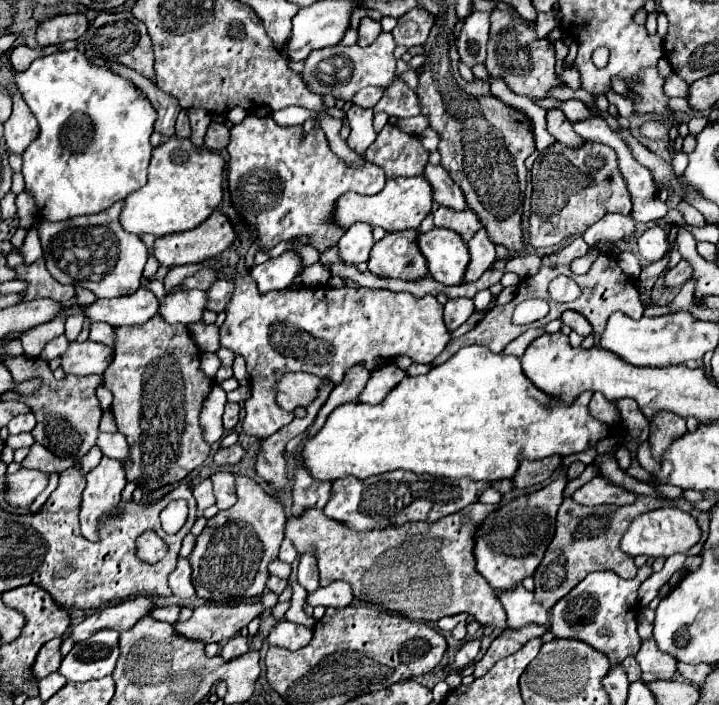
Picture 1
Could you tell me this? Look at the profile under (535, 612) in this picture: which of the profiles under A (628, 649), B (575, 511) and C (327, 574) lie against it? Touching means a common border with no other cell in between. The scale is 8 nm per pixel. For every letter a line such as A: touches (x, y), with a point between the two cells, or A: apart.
A: touches (549, 618)
B: touches (538, 602)
C: touches (502, 607)

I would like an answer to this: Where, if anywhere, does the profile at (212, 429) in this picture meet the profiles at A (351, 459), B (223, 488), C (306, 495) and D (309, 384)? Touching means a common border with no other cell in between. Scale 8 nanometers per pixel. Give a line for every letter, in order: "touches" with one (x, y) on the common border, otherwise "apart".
A: apart
B: apart
C: apart
D: apart

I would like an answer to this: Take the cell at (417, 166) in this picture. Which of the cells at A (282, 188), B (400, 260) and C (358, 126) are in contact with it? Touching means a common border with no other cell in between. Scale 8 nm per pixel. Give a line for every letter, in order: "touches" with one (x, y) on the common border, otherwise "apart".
A: touches (378, 167)
B: apart
C: touches (370, 144)

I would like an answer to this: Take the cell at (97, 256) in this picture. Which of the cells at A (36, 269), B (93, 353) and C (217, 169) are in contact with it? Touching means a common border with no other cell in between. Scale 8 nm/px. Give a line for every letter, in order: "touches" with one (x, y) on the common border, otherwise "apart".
A: touches (54, 277)
B: apart
C: touches (122, 226)

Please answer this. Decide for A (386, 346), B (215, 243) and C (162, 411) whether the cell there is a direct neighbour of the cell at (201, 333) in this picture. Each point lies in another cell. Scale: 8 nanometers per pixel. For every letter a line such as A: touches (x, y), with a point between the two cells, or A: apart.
A: touches (218, 337)
B: apart
C: touches (194, 340)

